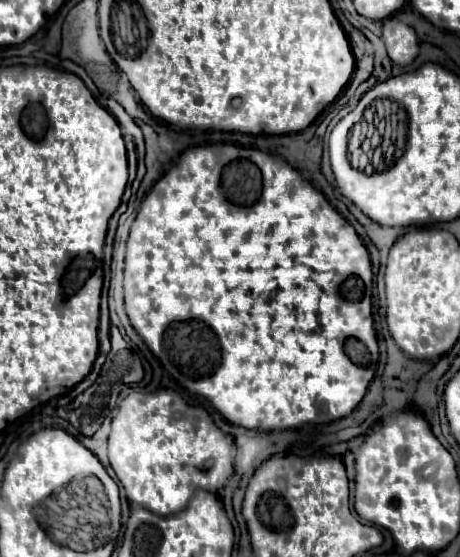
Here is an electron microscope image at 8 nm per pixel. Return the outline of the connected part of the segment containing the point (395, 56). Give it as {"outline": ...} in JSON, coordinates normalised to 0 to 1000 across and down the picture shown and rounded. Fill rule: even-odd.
{"outline":[[[837,32],[833,36],[833,75],[841,83],[841,97],[859,115],[885,118],[911,97],[911,72],[893,47],[876,43],[872,36]]]}

